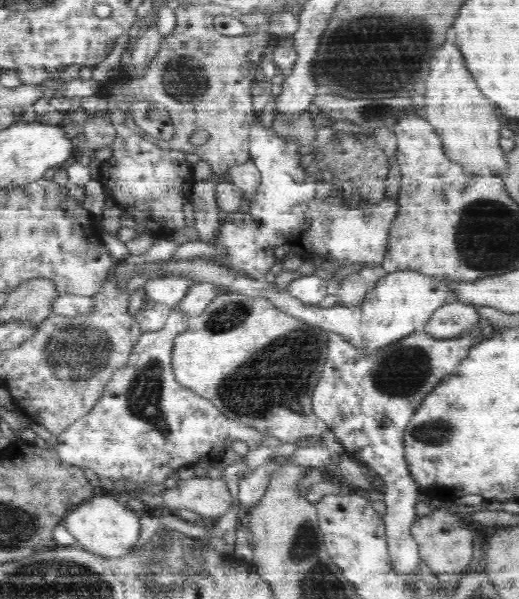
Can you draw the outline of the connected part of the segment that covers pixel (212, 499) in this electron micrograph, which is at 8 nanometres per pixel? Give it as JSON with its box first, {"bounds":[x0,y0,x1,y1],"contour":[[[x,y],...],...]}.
{"bounds":[162,476,234,519],"contour":[[[210,476],[182,480],[174,488],[166,489],[162,499],[168,512],[190,509],[198,513],[201,519],[217,519],[228,513],[234,501],[224,479],[212,479]]]}

